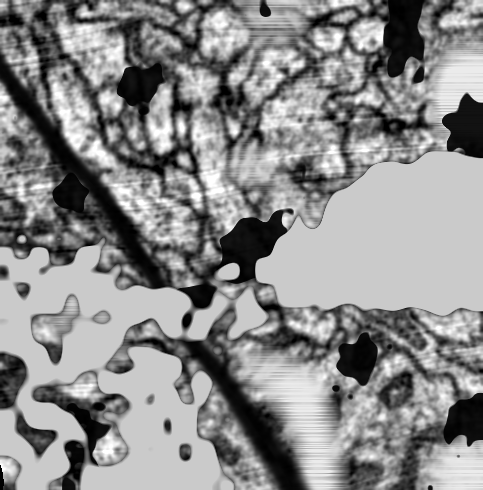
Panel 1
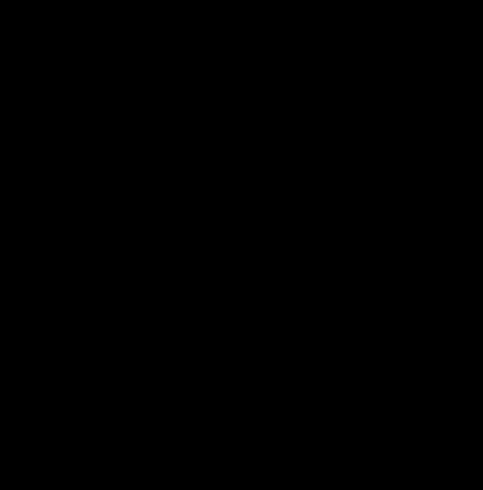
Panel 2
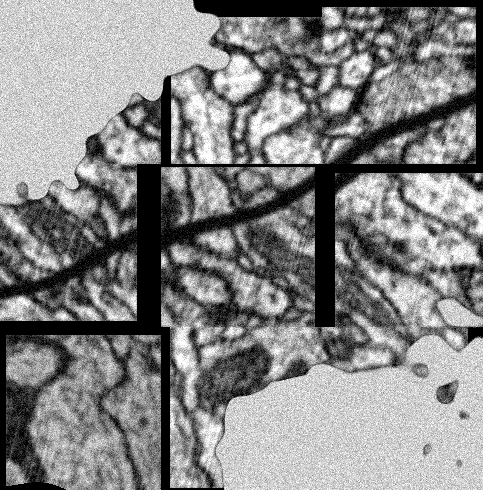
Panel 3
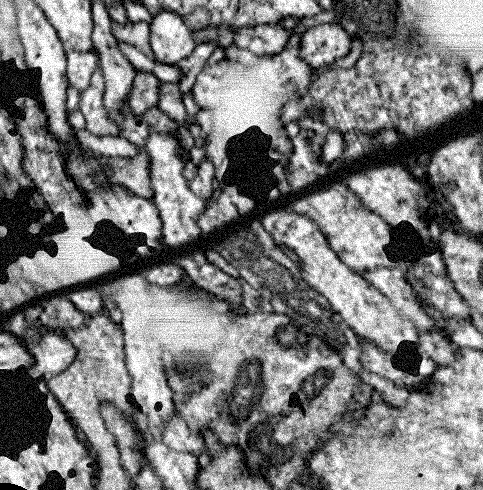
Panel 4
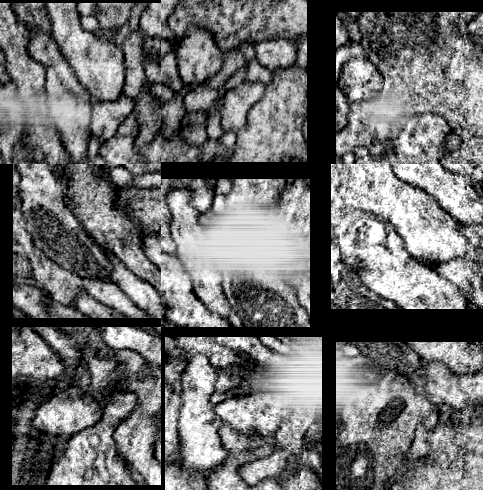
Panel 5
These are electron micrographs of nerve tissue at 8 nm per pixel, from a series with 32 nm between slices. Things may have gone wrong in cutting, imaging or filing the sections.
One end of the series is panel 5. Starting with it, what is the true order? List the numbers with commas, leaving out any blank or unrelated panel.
5, 4, 1, 3

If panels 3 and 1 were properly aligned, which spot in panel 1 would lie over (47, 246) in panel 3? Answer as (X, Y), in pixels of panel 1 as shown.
(116, 248)

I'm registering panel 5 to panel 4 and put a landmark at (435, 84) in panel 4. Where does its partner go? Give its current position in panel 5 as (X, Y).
(469, 76)

